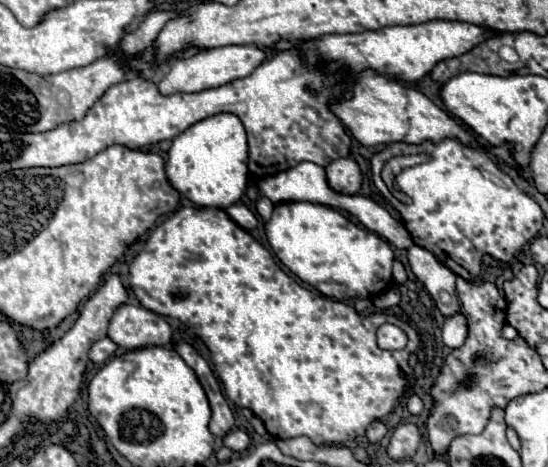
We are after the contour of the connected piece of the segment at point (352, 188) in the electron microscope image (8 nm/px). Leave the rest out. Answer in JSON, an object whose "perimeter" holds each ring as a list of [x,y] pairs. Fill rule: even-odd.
{"perimeter":[[[337,159],[327,165],[327,181],[331,189],[345,195],[355,195],[361,189],[361,171],[359,165],[351,159]]]}

